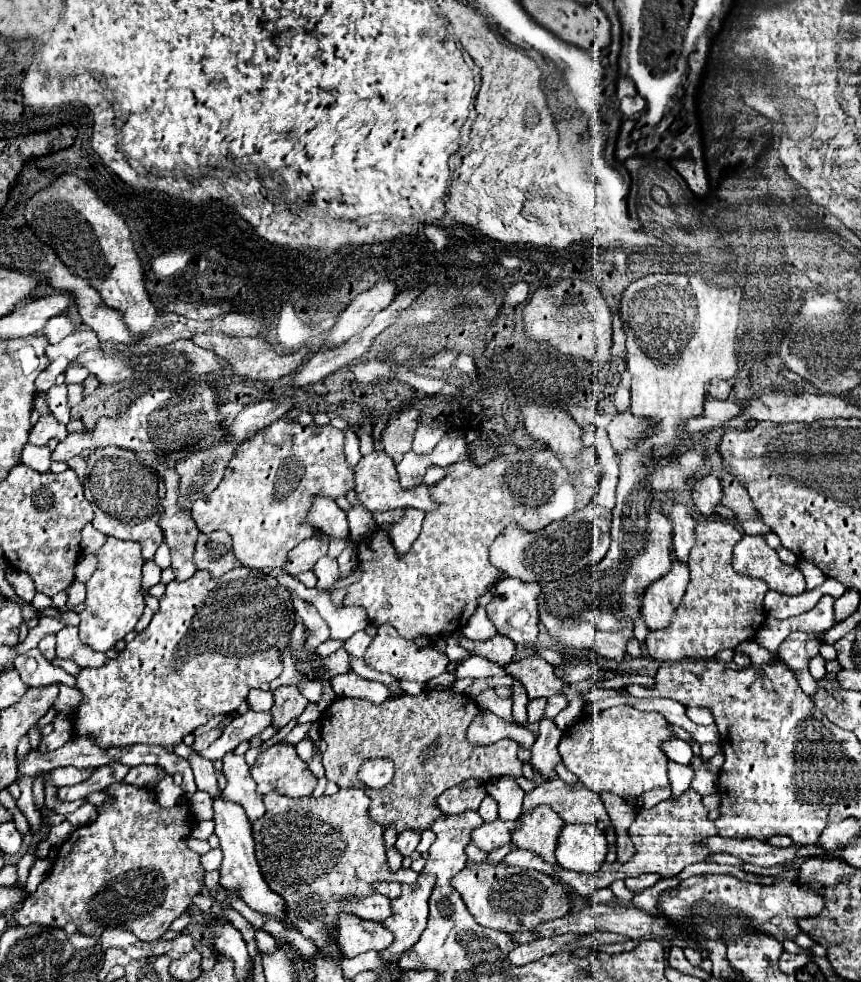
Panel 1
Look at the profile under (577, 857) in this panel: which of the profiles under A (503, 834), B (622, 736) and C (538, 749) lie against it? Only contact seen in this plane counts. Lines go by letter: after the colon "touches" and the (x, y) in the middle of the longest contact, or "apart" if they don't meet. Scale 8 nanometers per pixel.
A: apart
B: apart
C: apart

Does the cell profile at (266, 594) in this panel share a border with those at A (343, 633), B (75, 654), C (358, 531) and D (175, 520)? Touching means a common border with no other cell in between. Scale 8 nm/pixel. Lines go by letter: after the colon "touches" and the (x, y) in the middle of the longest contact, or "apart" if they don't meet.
A: touches (283, 586)
B: touches (96, 667)
C: apart
D: touches (187, 579)

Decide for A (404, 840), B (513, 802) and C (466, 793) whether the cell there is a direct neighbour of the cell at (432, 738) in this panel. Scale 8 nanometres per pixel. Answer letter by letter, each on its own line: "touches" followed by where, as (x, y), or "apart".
A: touches (410, 829)
B: touches (500, 776)
C: touches (451, 787)

